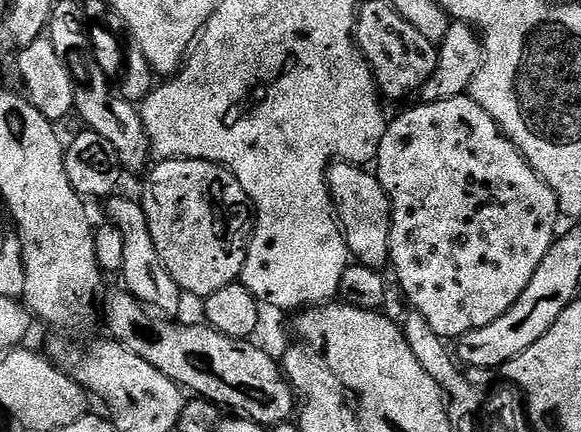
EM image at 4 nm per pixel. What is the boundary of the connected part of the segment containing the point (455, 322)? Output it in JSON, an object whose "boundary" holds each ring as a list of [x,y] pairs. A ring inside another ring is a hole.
{"boundary":[[[469,95],[445,99],[437,103],[418,103],[407,109],[396,121],[392,120],[383,132],[379,144],[377,176],[381,187],[391,200],[391,260],[390,268],[395,268],[395,277],[407,296],[410,308],[414,312],[425,315],[425,323],[437,331],[444,339],[458,339],[469,331],[477,331],[477,327],[489,327],[493,319],[501,319],[521,299],[521,291],[529,287],[529,279],[533,279],[533,271],[541,267],[541,259],[549,251],[549,247],[557,240],[555,228],[561,222],[557,195],[537,175],[537,171],[521,155],[521,151],[499,129],[499,124],[483,110]]]}

